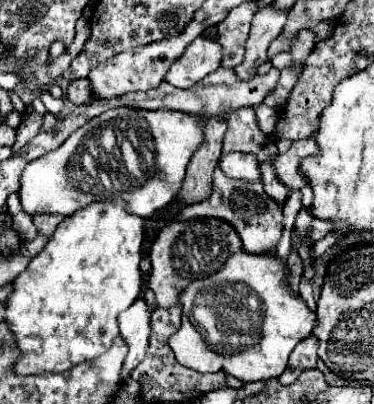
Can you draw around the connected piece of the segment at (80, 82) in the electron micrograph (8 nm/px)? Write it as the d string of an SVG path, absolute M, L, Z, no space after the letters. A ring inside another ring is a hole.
M75 79L75 81L71 81L67 97L75 105L87 105L89 101L93 103L95 95L91 95L91 83L89 83L89 79Z

